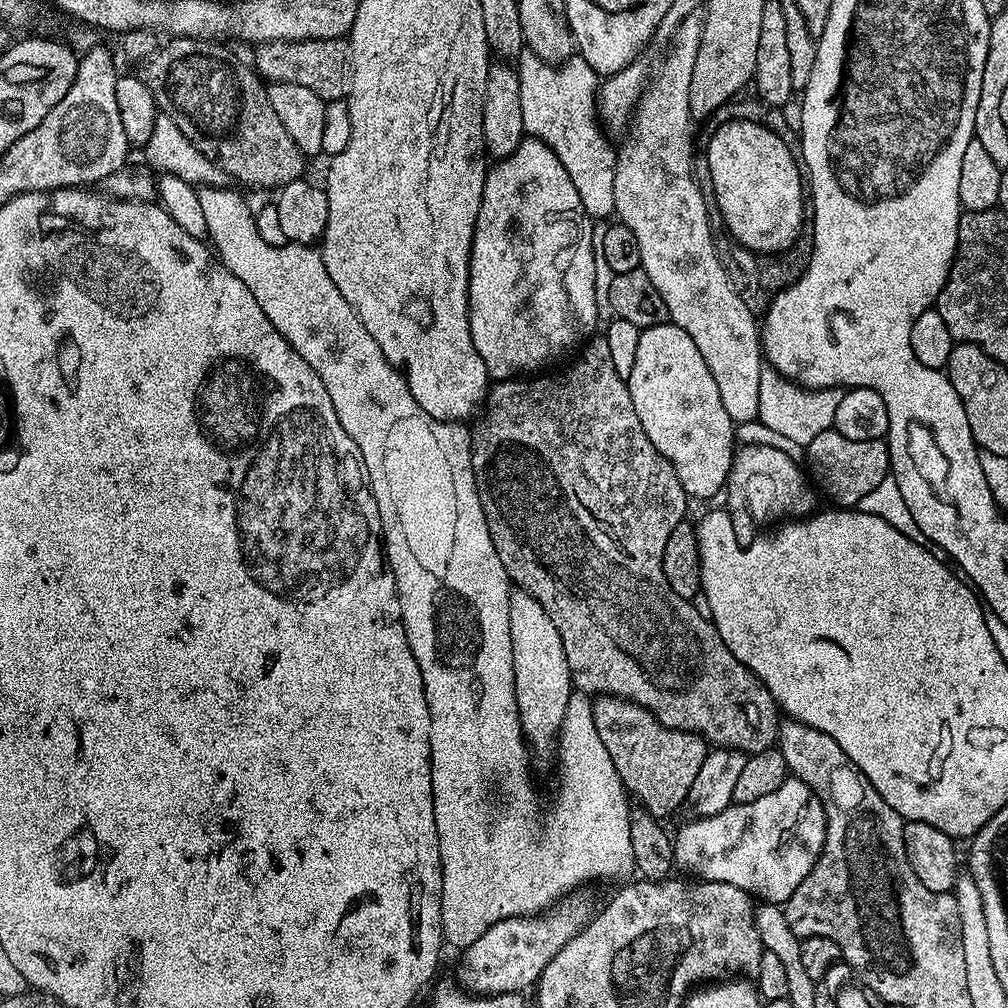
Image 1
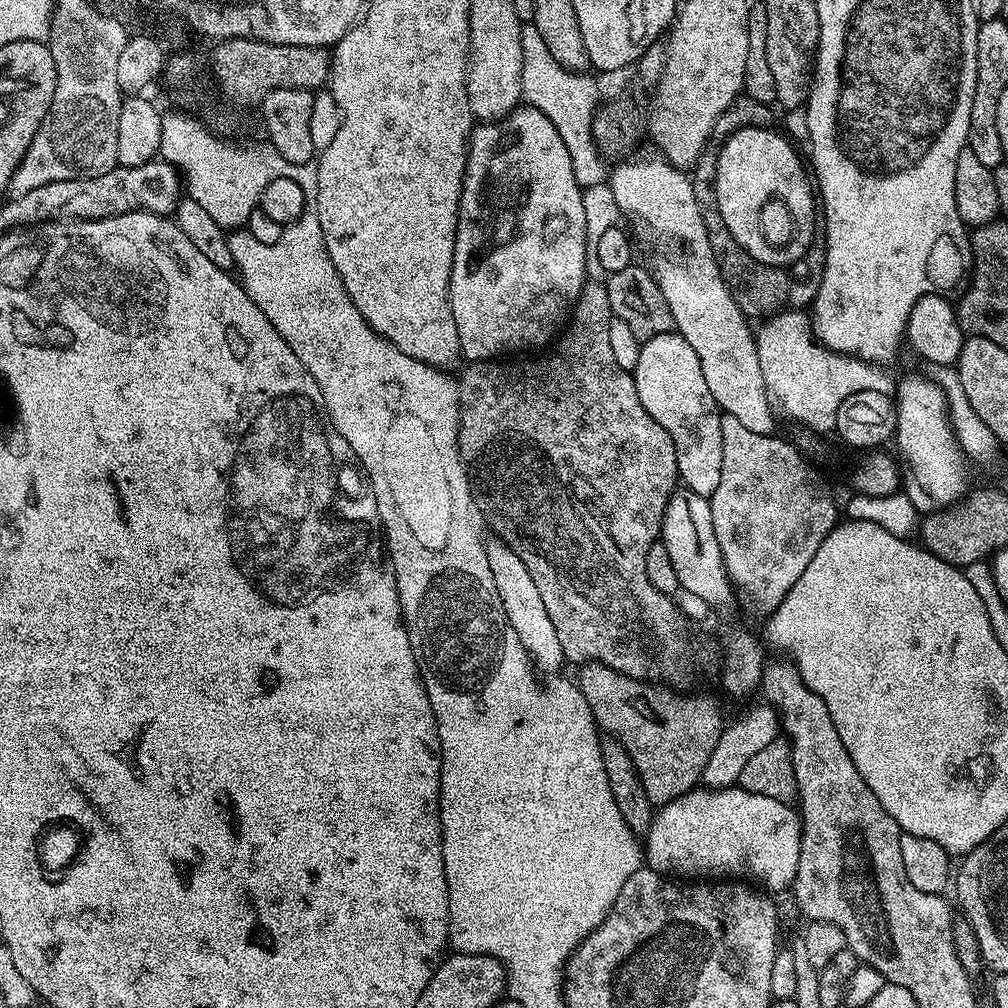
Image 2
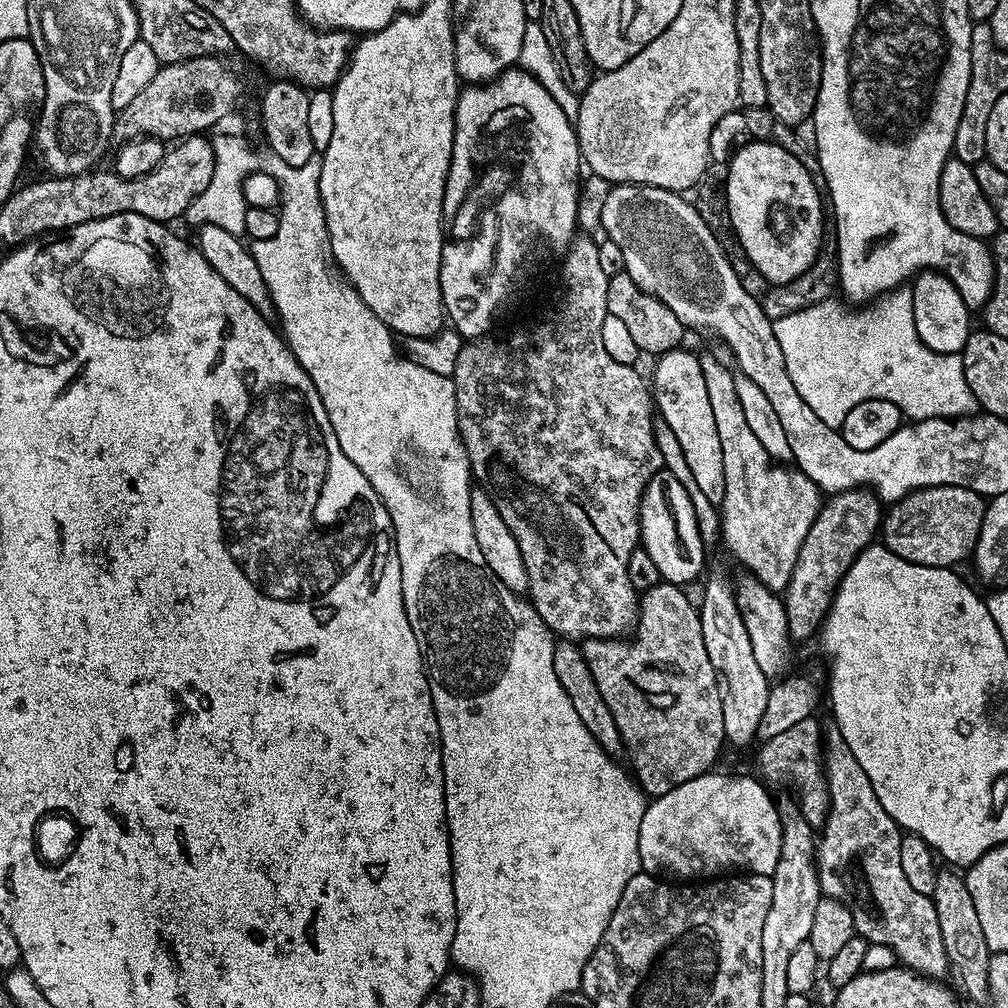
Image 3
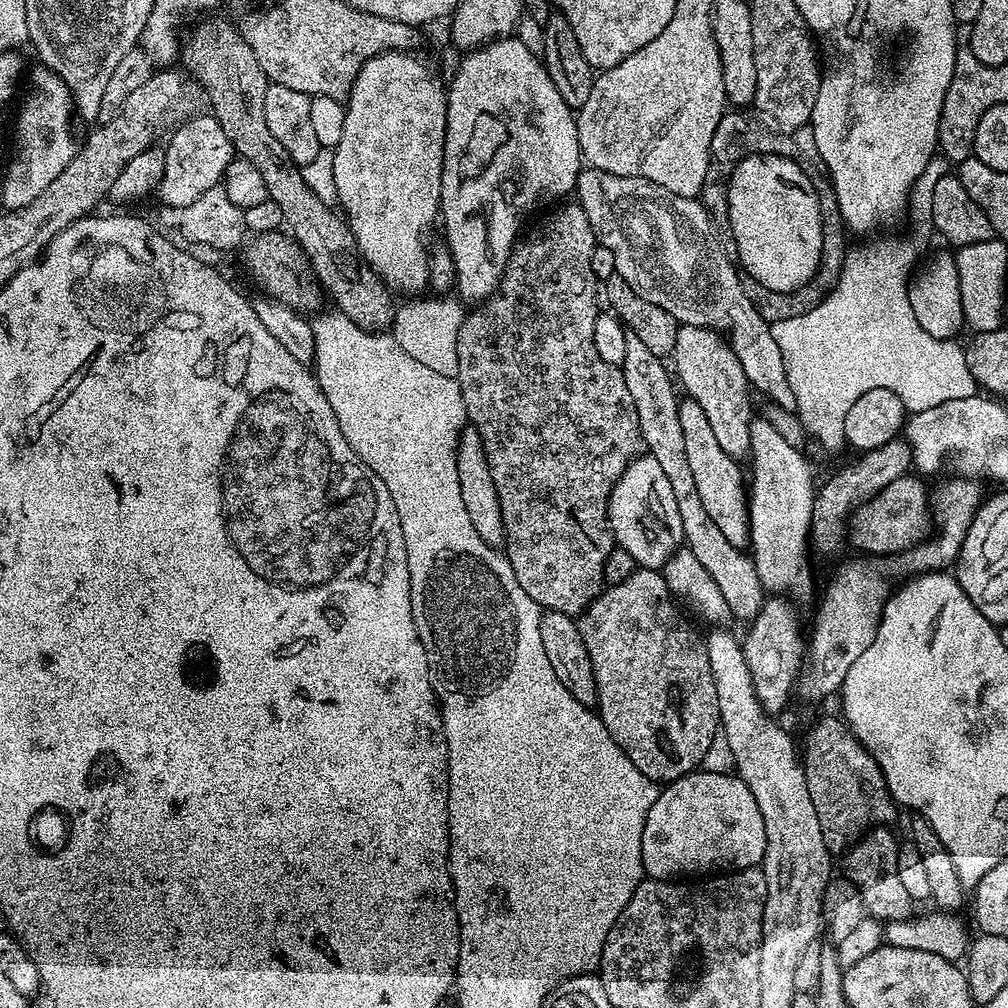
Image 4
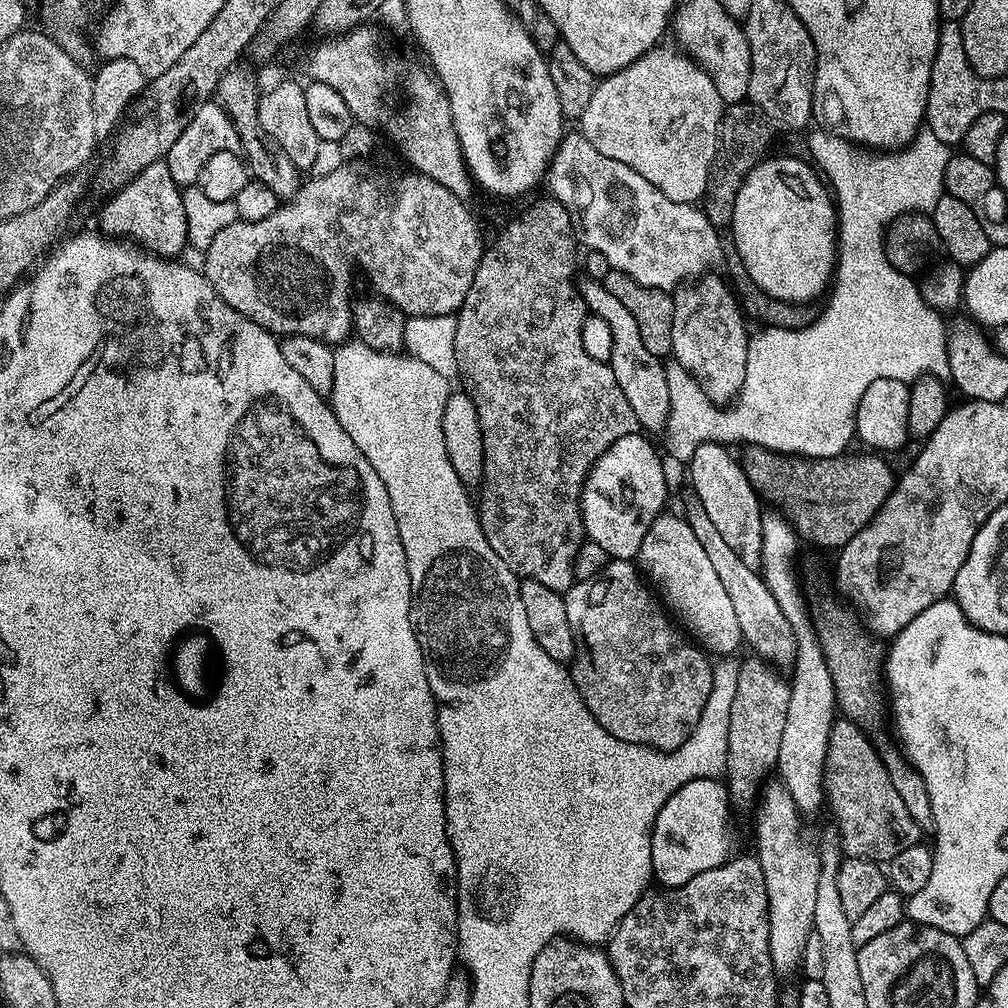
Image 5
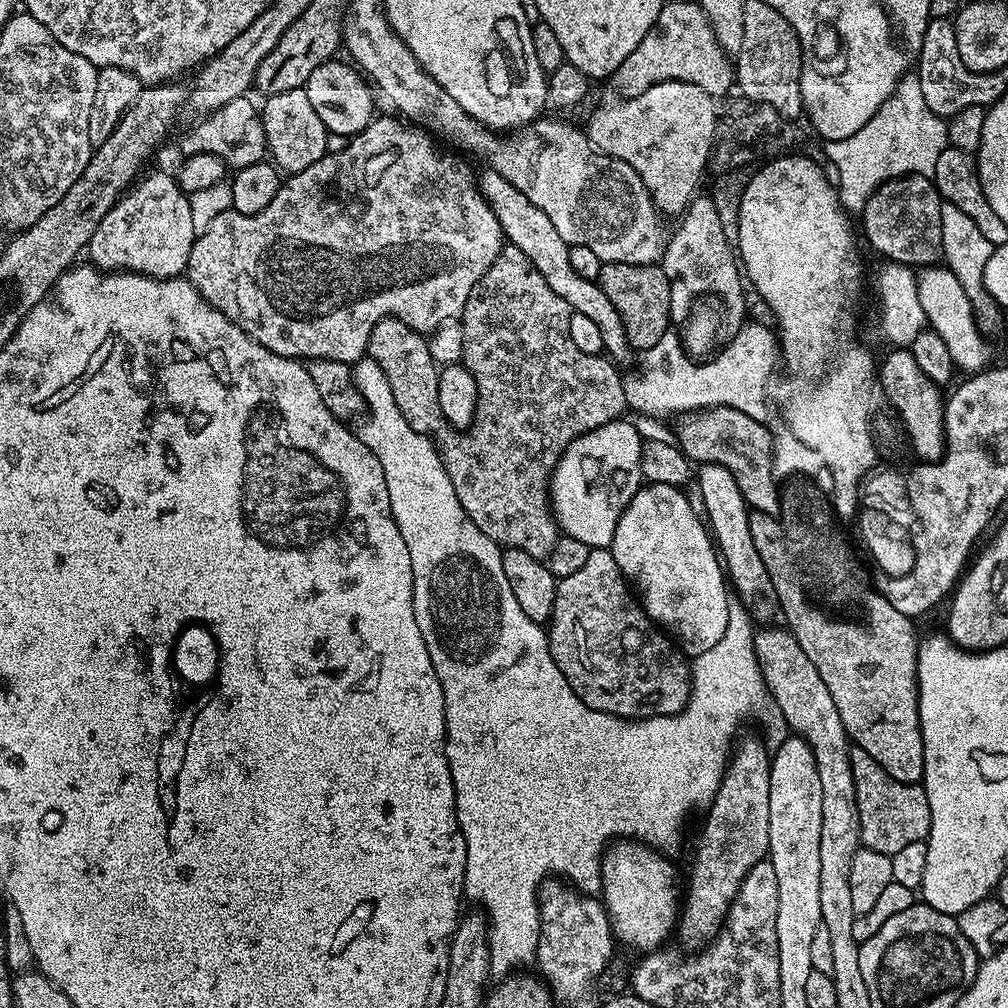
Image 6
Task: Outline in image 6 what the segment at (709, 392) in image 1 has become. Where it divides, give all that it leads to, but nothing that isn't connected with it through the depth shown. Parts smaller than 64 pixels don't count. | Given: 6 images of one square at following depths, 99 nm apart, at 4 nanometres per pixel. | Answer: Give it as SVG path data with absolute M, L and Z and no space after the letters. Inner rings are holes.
M701 464L699 465L698 471L700 471L700 473L698 473L697 476L695 473L694 480L697 480L697 482L700 483L700 485L698 485L698 491L700 497L702 498L702 502L704 503L704 512L706 513L706 524L707 527L710 529L710 536L714 541L716 548L718 549L718 554L720 558L722 559L723 567L726 569L727 579L730 581L731 587L734 589L735 595L736 592L738 595L740 595L737 596L739 603L744 605L748 615L752 618L753 621L756 622L759 622L759 620L764 620L760 622L775 621L772 619L774 619L775 616L777 619L777 617L781 615L780 603L778 602L778 594L774 594L774 582L770 582L770 574L766 574L766 566L764 565L764 563L762 563L762 557L758 555L758 549L754 546L754 541L750 534L750 522L748 521L748 513L750 509L748 507L748 503L746 503L742 498L742 490L738 490L738 482L734 478L734 474L730 474L730 470L726 470L724 466L718 466L717 464Z

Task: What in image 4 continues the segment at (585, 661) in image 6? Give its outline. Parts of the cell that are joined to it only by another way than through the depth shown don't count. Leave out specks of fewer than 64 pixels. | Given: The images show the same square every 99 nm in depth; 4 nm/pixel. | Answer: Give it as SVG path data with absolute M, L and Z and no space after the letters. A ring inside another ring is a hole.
M637 567L636 571L630 574L630 578L617 584L608 584L578 617L580 633L586 644L590 662L593 663L593 677L597 684L595 707L598 709L600 721L608 723L608 728L612 729L612 734L616 736L616 740L623 744L628 752L631 752L632 757L635 757L635 762L640 765L642 774L646 774L646 778L657 782L671 782L682 778L688 772L697 771L721 727L718 690L714 686L714 670L710 670L710 654L705 637L696 633L695 626L691 624L693 621L685 615L682 608L682 613L680 613L679 607L681 608L681 605L674 599L672 591L668 588L668 583L664 581L663 571L655 568Z

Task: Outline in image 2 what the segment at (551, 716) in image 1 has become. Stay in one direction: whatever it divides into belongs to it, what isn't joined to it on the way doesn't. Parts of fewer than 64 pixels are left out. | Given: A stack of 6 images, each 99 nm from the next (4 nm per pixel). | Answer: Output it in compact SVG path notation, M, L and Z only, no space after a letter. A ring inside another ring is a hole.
M499 538L489 539L486 543L486 562L490 562L490 574L494 578L494 590L498 590L498 598L502 598L502 610L506 610L506 618L510 626L514 626L514 634L518 634L518 642L532 659L532 666L537 673L556 672L565 667L562 654L562 642L558 642L558 633L554 631L554 622L550 622L550 614L546 614L546 605L538 595L538 585L530 578L530 570L522 563L522 558L507 548Z

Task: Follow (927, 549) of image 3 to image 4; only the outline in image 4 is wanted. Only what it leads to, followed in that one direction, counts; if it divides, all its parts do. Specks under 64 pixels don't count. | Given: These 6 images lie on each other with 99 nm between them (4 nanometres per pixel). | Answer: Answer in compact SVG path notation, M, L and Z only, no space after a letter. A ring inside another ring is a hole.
M916 474L895 478L873 499L864 504L851 517L850 544L861 548L861 553L888 558L893 554L907 552L916 545L925 543L934 528L934 512L930 507L930 492Z

